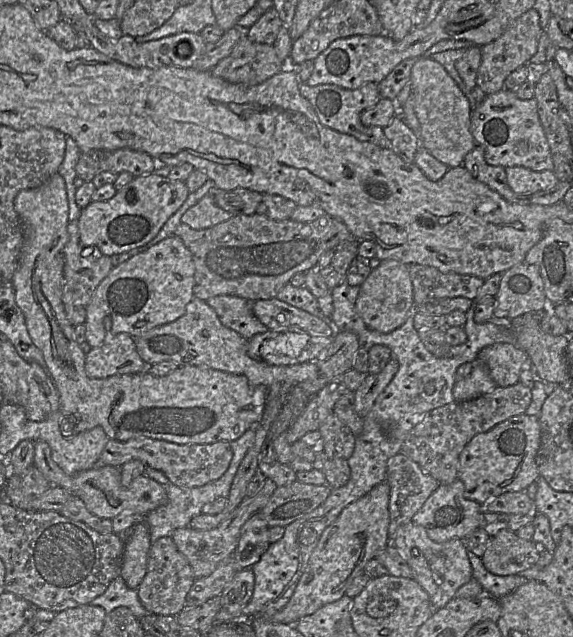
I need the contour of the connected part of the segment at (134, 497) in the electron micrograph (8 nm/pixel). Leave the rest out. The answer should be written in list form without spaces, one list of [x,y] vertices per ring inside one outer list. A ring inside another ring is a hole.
[[[44,441],[34,442],[34,465],[53,486],[63,488],[73,496],[79,497],[88,511],[100,518],[113,519],[120,513],[134,514],[139,518],[144,518],[167,502],[166,487],[146,474],[134,479],[127,487],[121,484],[120,467],[96,465],[76,474],[68,474],[53,461],[51,448]]]

